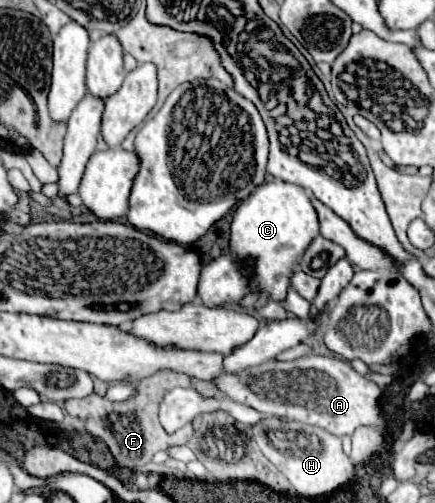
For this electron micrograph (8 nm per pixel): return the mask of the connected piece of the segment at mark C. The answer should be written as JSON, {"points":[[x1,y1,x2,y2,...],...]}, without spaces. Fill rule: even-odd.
{"points":[[266,181,236,207,230,225,230,251,248,273,252,291,272,301,284,301,290,287,290,275,316,235,318,217,306,191,286,181],[248,259,252,267,246,265]]}

